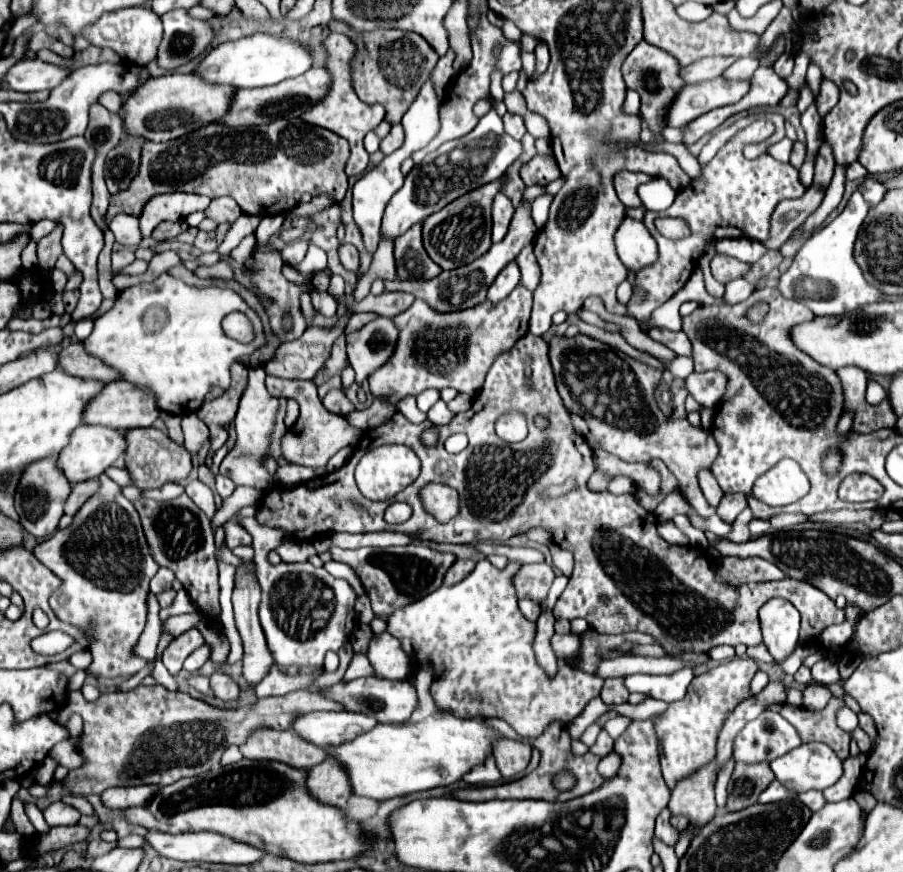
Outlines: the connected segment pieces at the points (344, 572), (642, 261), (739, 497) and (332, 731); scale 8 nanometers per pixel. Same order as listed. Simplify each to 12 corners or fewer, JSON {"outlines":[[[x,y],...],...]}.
{"outlines":[[[327,562],[325,570],[347,580],[357,596],[365,594],[359,576],[343,562]],[[625,216],[615,232],[621,262],[635,272],[657,260],[641,220]],[[724,494],[717,514],[732,524],[747,507],[745,494]],[[311,712],[291,730],[315,746],[337,746],[377,720],[359,712]]]}

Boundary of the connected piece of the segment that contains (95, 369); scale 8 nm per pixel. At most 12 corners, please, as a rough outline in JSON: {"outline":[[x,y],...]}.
{"outline":[[81,342],[59,352],[59,370],[99,382],[119,380],[101,360],[85,354]]}

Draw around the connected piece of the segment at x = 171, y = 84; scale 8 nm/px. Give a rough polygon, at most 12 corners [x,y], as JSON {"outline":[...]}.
{"outline":[[149,78],[123,102],[131,136],[169,142],[217,122],[235,88]]}

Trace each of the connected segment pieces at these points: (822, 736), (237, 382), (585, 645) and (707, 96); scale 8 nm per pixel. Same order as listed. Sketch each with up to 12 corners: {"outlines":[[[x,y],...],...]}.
{"outlines":[[[841,698],[811,712],[771,704],[767,710],[791,722],[803,742],[823,742],[845,760],[851,736],[835,722]],[[231,366],[231,386],[195,412],[209,428],[206,465],[227,438],[239,398],[247,366]],[[593,628],[581,634],[575,668],[595,672],[601,652],[613,652],[623,642],[655,644],[641,632],[603,636]],[[723,78],[679,90],[667,126],[735,104],[749,82]]]}

